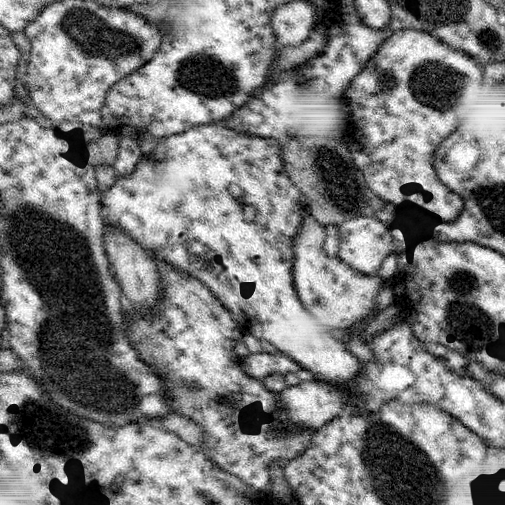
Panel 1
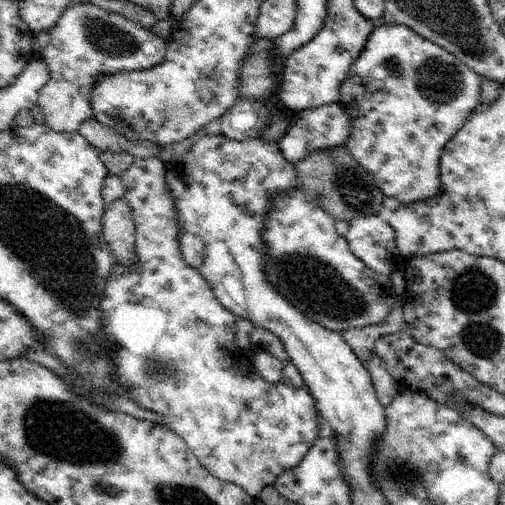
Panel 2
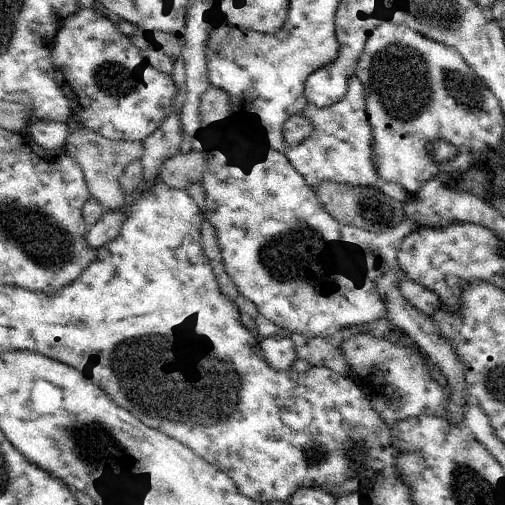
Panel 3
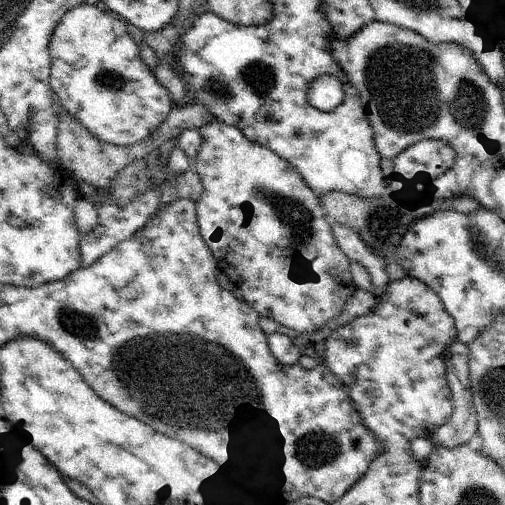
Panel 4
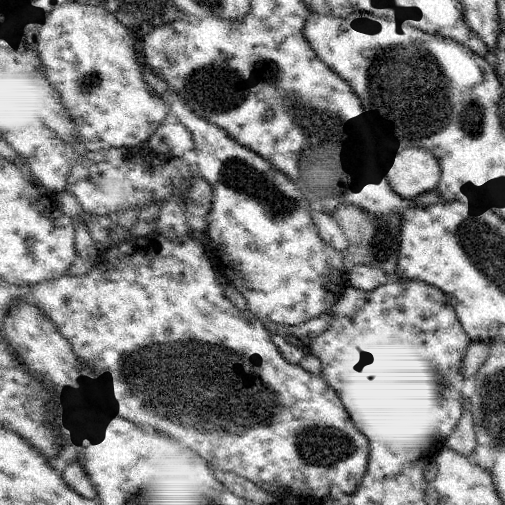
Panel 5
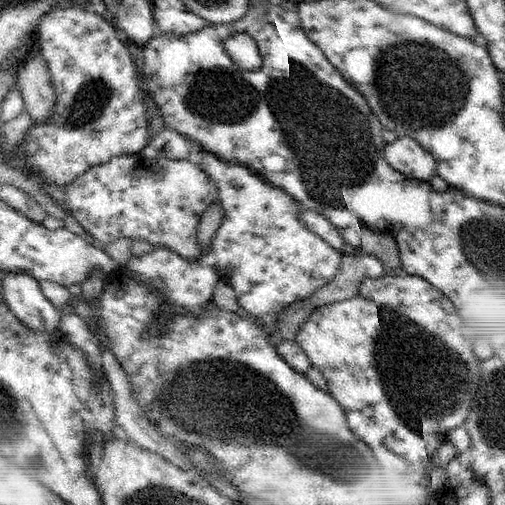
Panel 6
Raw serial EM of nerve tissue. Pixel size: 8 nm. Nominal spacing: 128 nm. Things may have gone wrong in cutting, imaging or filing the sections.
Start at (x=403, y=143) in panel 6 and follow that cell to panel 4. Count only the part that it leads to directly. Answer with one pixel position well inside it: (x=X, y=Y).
(x=426, y=161)

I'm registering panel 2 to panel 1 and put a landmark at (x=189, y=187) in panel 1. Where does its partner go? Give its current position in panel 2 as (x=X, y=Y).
(x=198, y=196)

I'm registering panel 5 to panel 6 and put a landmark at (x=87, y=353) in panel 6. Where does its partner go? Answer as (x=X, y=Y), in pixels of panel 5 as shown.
(x=85, y=350)

